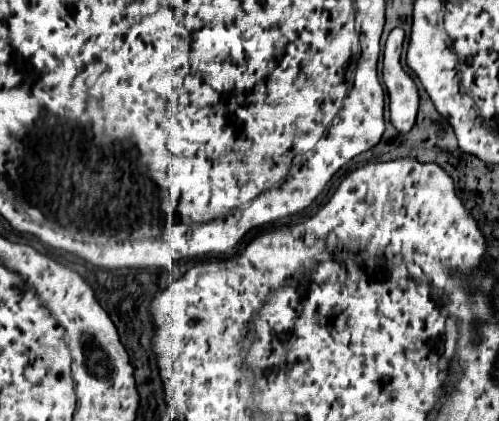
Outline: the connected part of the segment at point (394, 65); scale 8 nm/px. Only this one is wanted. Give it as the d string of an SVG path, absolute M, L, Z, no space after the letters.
M395 27L385 43L385 59L383 59L383 81L389 91L389 109L391 123L399 133L409 133L419 107L419 93L411 79L411 75L401 67L401 51L403 51L405 33L401 27Z

